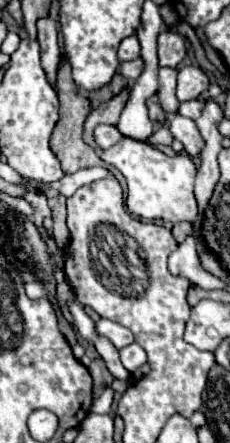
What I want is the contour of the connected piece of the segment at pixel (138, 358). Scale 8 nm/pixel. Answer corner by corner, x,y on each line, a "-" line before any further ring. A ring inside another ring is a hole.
132,343
124,349
120,349
120,361
128,371
136,371
140,365
146,363
146,353
138,343

